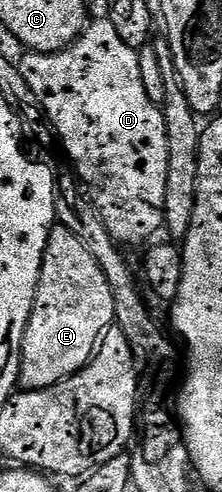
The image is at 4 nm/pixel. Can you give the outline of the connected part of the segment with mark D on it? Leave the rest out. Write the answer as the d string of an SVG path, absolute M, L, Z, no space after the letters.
M100 19L100 21L92 20L83 30L82 35L67 49L62 49L56 53L27 51L24 54L24 57L18 58L17 61L21 75L25 75L25 83L29 83L33 95L37 95L41 107L47 112L47 119L51 123L51 128L55 130L56 138L61 142L62 152L69 158L78 180L89 190L90 200L99 210L99 218L105 223L109 235L113 240L122 243L124 246L139 245L142 241L147 240L147 242L150 242L152 240L150 237L158 229L160 232L164 228L163 208L165 207L165 175L169 175L169 139L165 139L165 119L163 118L162 108L155 105L153 99L149 99L149 95L145 95L145 83L141 83L141 63L139 62L138 52L131 49L129 43L125 43L125 39L121 39L121 35L117 35L117 30L113 28L111 21Z

